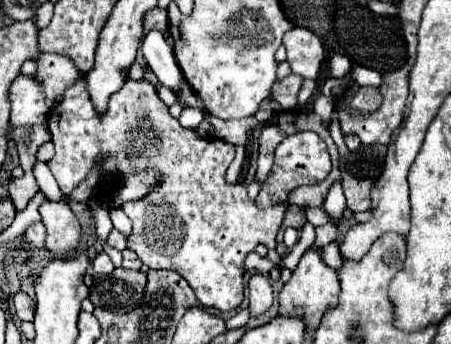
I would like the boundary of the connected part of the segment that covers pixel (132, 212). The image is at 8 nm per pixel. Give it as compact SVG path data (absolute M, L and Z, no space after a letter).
M126 81L126 85L114 93L108 101L106 121L48 121L50 137L56 147L56 155L48 161L58 187L64 193L72 193L92 169L98 169L100 191L110 193L110 177L122 179L132 173L156 169L162 173L162 183L144 195L140 201L128 201L121 209L132 221L132 235L128 237L128 249L132 249L142 263L150 269L178 271L194 289L198 301L206 307L230 311L242 303L242 275L244 257L254 251L258 243L272 249L276 245L276 233L282 225L286 203L276 203L268 209L260 209L248 197L244 183L226 185L224 175L234 159L234 145L218 137L198 137L194 129L184 129L178 119L168 113L168 105L158 97L156 87L150 81Z

